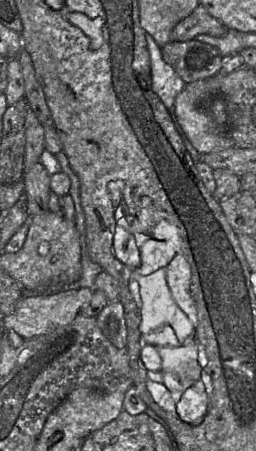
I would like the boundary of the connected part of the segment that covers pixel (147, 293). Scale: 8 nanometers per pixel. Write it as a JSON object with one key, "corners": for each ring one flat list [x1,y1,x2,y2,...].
{"corners":[[131,268,130,278,139,285,142,300,140,322,142,335,149,334,163,325,170,325,178,340,182,342,194,332,191,321,174,302,165,268,160,268,146,276]]}

